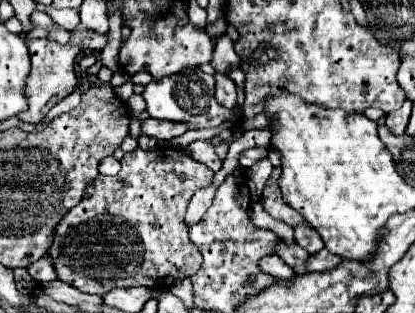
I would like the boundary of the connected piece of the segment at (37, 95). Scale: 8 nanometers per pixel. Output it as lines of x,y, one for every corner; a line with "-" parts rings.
31,39
29,55
31,55
31,71
25,83
25,97
27,97
29,109
19,113
17,117
27,123
41,123
55,103
59,103
63,97
75,91
75,83
77,83
75,61
81,55
81,49
71,45
59,45
49,39

